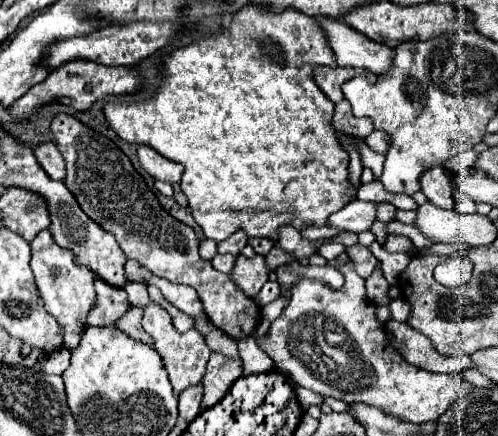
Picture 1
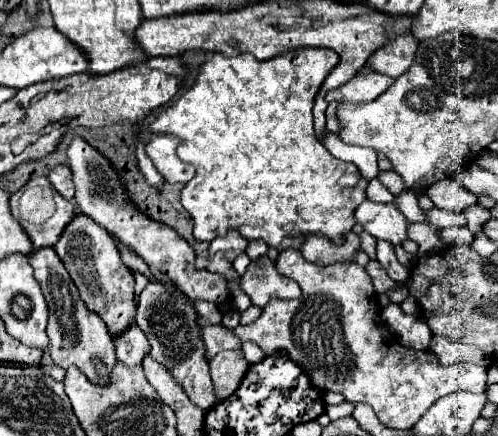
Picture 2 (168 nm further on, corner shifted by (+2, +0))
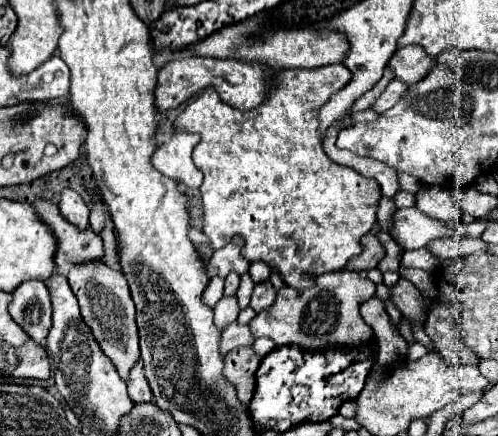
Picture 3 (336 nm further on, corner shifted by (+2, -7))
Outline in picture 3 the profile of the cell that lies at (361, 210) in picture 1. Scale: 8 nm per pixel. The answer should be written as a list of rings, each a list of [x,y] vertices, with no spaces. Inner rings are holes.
[[[417,207],[397,209],[393,237],[403,249],[421,249],[427,247],[429,241],[435,239],[467,239],[467,229],[459,225],[459,229],[451,229],[445,221],[423,215]]]

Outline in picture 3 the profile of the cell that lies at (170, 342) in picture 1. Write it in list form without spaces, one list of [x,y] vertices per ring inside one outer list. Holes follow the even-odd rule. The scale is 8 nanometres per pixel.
[[[237,321],[227,325],[223,329],[223,337],[221,337],[221,353],[229,353],[237,347],[249,347],[253,345],[255,339],[253,339],[253,333],[249,331],[249,325],[239,325]]]

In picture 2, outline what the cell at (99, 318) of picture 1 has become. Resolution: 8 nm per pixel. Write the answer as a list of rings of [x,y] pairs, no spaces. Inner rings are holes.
[[[131,324],[125,334],[121,336],[113,336],[111,338],[113,344],[115,344],[115,350],[117,350],[117,358],[129,366],[133,364],[141,364],[145,352],[149,350],[149,342],[145,338],[145,334],[141,332],[141,328],[137,328],[135,324]]]

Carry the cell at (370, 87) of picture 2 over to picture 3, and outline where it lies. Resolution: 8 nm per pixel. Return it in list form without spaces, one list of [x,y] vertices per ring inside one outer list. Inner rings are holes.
[[[393,79],[393,81],[387,85],[387,89],[381,93],[381,97],[377,99],[377,103],[373,105],[373,109],[375,109],[377,113],[385,113],[385,111],[389,111],[391,107],[397,105],[397,101],[401,99],[401,95],[403,95],[407,89],[409,89],[407,83],[401,83],[401,81]]]

